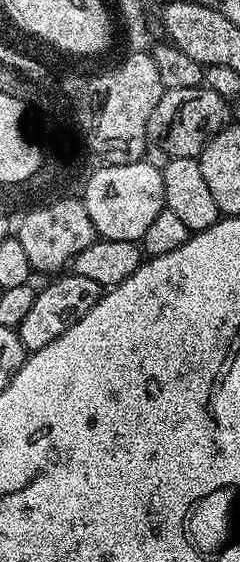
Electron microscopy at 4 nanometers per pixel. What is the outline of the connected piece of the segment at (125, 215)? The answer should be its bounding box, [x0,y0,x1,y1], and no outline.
[82,161,166,243]

